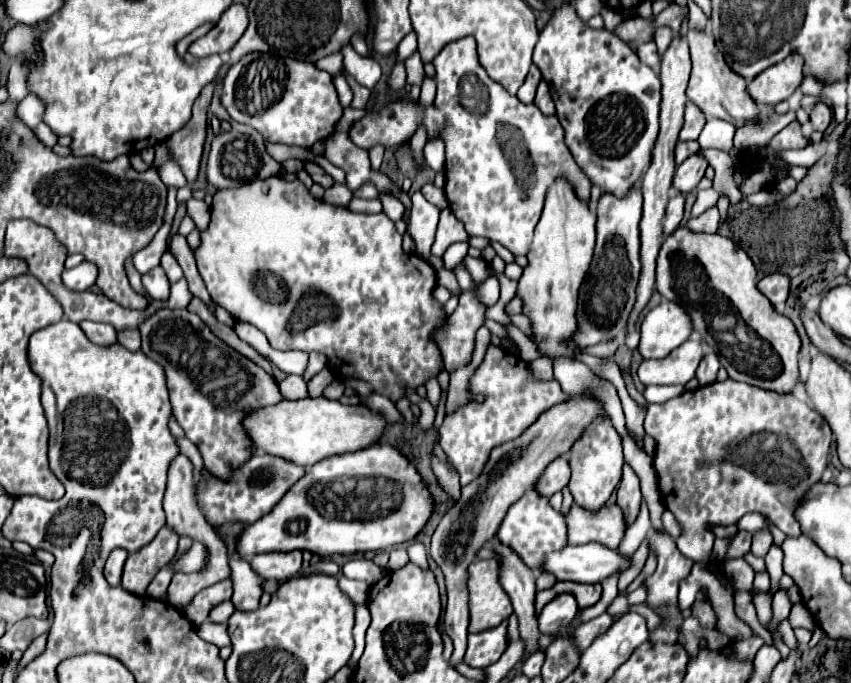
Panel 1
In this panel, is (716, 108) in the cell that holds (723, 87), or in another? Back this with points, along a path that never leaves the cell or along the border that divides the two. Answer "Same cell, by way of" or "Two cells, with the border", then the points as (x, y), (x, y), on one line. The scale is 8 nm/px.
Same cell, by way of (715, 107)

